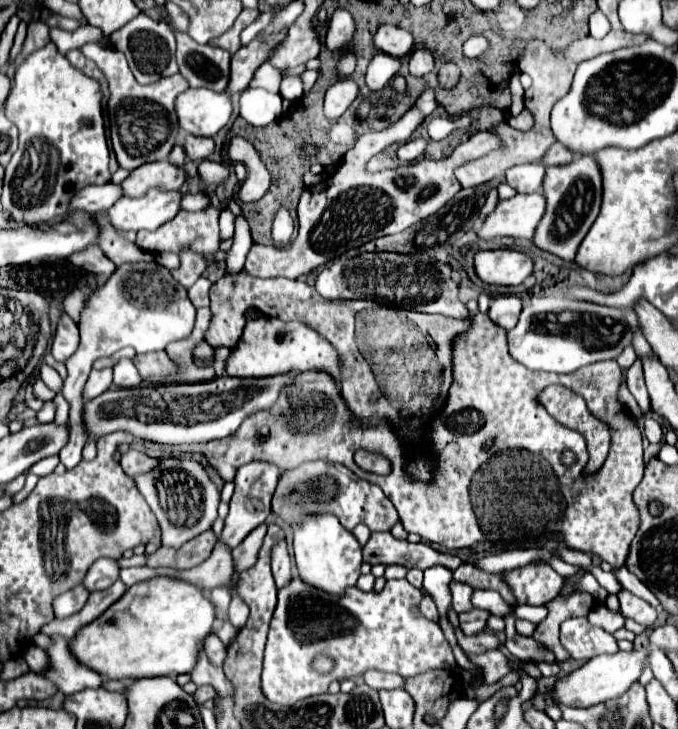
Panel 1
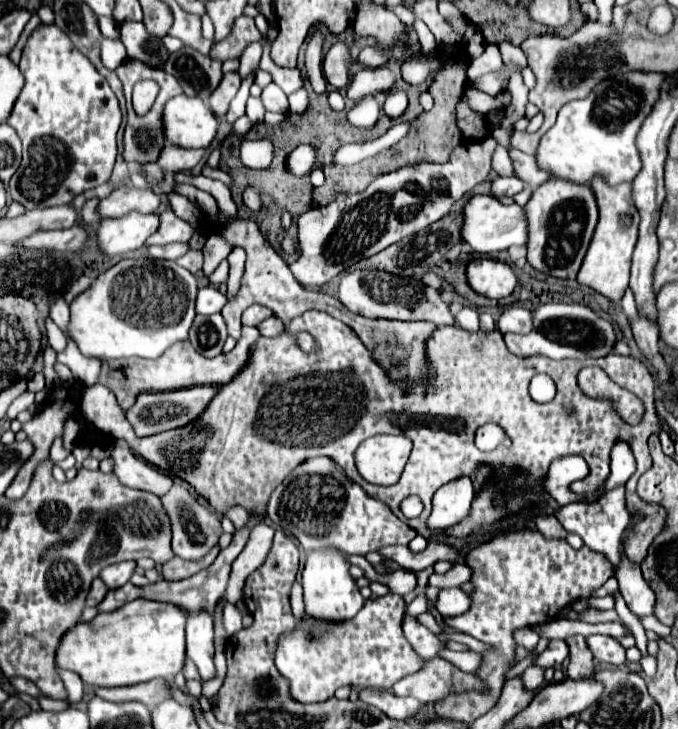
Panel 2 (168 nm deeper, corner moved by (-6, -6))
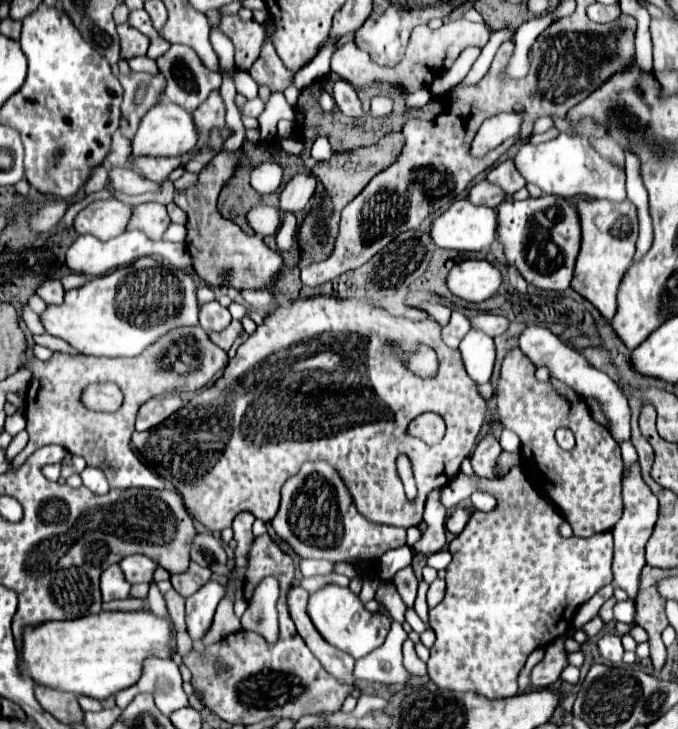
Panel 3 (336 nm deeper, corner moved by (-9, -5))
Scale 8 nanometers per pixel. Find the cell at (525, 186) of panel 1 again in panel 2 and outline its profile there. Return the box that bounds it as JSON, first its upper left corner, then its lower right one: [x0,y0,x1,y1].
[490,177,524,197]

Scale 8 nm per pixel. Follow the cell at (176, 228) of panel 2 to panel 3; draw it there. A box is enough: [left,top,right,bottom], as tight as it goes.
[127,202,171,240]

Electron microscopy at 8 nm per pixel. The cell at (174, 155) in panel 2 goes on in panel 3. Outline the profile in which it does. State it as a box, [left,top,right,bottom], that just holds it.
[133,156,181,182]

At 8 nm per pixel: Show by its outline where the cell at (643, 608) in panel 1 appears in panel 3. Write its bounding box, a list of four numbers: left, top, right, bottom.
[611,466,659,600]

